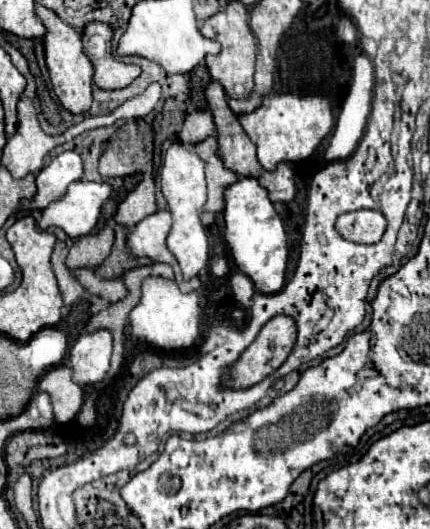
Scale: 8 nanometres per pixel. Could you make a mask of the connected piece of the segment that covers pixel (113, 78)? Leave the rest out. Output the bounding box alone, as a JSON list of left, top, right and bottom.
[90,51,142,91]

